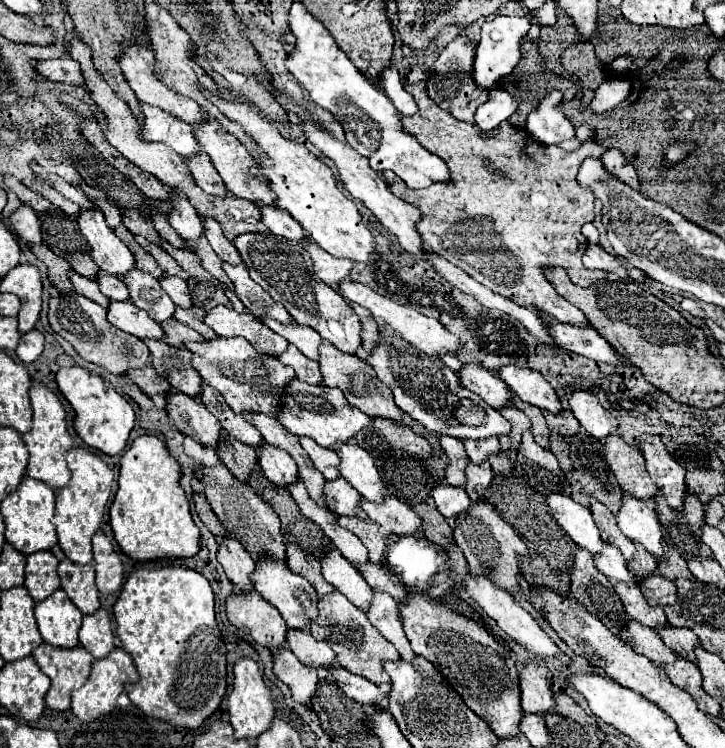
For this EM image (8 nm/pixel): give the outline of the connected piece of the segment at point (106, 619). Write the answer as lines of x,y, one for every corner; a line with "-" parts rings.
98,608
94,614
86,614
78,638
80,646
86,648
94,658
106,656
114,648
110,614
104,608

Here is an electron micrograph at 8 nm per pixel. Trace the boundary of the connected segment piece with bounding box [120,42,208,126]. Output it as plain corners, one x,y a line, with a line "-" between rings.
124,42
124,54
120,56
120,64
122,64
122,72
130,84
130,88
134,90
136,98
144,104
150,104
150,106
156,106
164,112
168,112
170,116
186,122
186,124
192,124
192,126
200,126
206,122
208,114
194,102
194,100
184,100
184,98
178,98
172,90
168,90
168,86
164,86
164,82
158,78
158,74
154,72
154,68
158,66
158,60
154,58
154,52
148,50
148,48
140,48
140,46
132,46
132,44
126,44

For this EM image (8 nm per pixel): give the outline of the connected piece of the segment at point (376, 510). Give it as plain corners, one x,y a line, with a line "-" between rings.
392,494
386,496
382,506
362,500
362,510
370,520
378,522
380,526
388,526
394,534
416,534
424,530
424,520

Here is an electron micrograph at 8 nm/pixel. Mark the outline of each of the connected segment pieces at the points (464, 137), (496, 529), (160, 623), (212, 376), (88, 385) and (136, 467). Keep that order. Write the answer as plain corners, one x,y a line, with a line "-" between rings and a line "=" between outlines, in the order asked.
406,84
404,88
414,96
420,108
420,112
414,116
402,116
406,132
416,134
421,146
446,162
451,180
434,183
422,190
412,190
396,174
392,174
391,170
383,171
383,178
388,182
394,196
422,210
418,232
422,234
430,250
446,258
454,266
462,268
480,284
510,298
516,304
532,306
540,312
558,318
558,322
588,328
590,322
586,320
582,310
578,310
566,298
556,294
554,286
542,274
542,268
562,266
572,278
572,282
584,288
592,286
596,280
604,276
602,272
590,272
582,266
582,256
588,248
588,242
582,236
580,228
582,224
594,220
594,192
592,188
580,186
576,174
582,160
602,158
606,148
598,146
596,142
584,142
584,146
578,148
576,152
566,152
560,146
546,146
536,142
534,138
530,138
530,134
524,128
514,128
510,122
502,122
496,128
496,134
486,138
476,124
454,120
446,110
440,110
440,106
434,100
430,100
422,88
414,84
=
484,502
472,504
470,510
456,520
454,540
456,540
456,546
464,550
464,556
470,566
470,574
490,578
496,586
500,586
502,590
508,590
512,596
520,594
518,560
520,558
528,560
530,554
526,544
520,540
520,536
510,528
510,524
506,524
498,516
498,512
490,504
484,504
=
142,566
130,572
114,604
116,634
122,648
138,668
138,682
126,684
130,700
148,716
196,730
218,708
226,692
226,646
214,616
214,592
210,582
186,566
=
216,338
206,342
186,342
186,348
194,354
192,364
200,372
206,384
216,388
234,414
246,416
252,412
278,418
284,390
296,378
290,366
282,366
276,356
258,354
244,338
=
60,368
56,374
56,382
60,392
66,396
66,400
76,410
74,430
78,436
92,448
98,448
100,452
108,456
116,456
124,450
130,430
134,428
134,410
128,400
124,400
114,388
106,386
104,380
96,374
90,374
86,368
=
154,434
138,436
120,458
118,492
110,508
110,524
116,542
132,560
188,558
200,550
200,530
192,520
180,478
182,466

